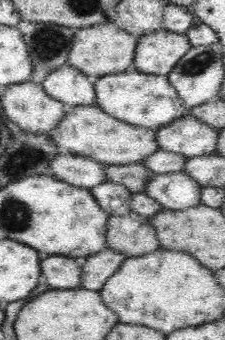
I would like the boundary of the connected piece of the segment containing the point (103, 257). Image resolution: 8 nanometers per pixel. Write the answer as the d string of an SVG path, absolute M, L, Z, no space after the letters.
M108 248L83 259L83 280L80 286L90 290L101 290L127 258L127 254Z

